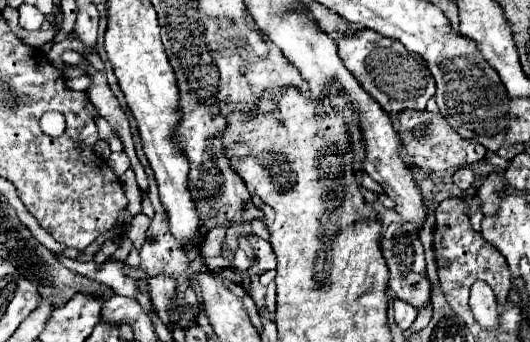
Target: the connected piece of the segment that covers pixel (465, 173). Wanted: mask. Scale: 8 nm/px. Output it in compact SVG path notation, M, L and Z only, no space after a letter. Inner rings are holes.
M460 168L460 170L454 174L454 184L466 192L466 190L474 184L474 174L472 174L472 170Z

